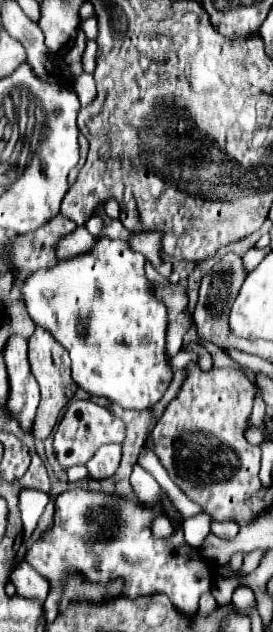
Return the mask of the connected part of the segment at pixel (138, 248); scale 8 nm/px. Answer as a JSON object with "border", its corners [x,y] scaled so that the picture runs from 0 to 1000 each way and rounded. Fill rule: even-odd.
{"border":[[[531,366],[531,369],[502,369],[473,378],[473,391],[495,400],[516,400],[524,407],[538,407],[538,413],[575,426],[575,432],[597,441],[619,441],[619,435],[634,432],[634,416],[604,413],[582,397],[597,394],[597,375],[582,366]]]}

